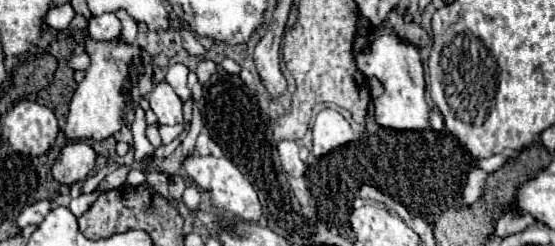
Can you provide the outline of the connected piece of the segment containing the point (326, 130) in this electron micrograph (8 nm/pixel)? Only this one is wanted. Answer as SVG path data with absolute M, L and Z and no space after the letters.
M324 108L316 116L312 134L314 134L314 148L312 148L314 156L324 156L330 150L344 146L356 138L348 120L340 116L340 112L334 108Z

